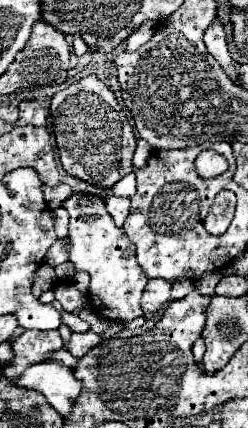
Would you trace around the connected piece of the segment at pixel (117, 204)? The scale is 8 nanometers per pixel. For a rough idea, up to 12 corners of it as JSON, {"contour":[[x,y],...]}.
{"contour":[[114,197],[106,201],[116,227],[122,227],[130,199]]}

